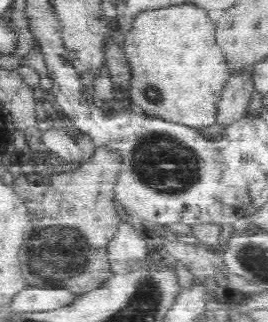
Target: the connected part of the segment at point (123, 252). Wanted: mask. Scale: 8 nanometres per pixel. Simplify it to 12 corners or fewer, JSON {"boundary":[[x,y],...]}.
{"boundary":[[123,222],[107,243],[108,260],[147,253],[148,234]]}

